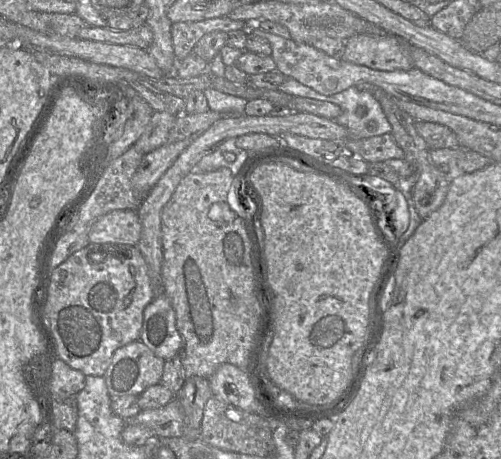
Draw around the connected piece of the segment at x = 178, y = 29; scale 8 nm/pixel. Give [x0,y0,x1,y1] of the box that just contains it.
[171,16,247,59]

